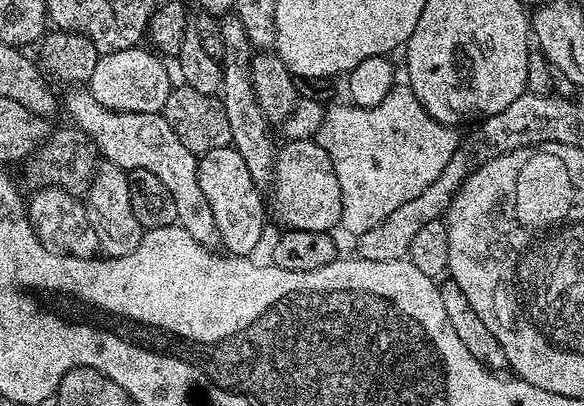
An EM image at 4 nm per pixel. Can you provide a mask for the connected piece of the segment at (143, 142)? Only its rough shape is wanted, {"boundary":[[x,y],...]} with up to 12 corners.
{"boundary":[[83,86],[63,106],[106,161],[152,172],[177,222],[208,246],[218,235],[198,157],[161,112],[108,109]]}

